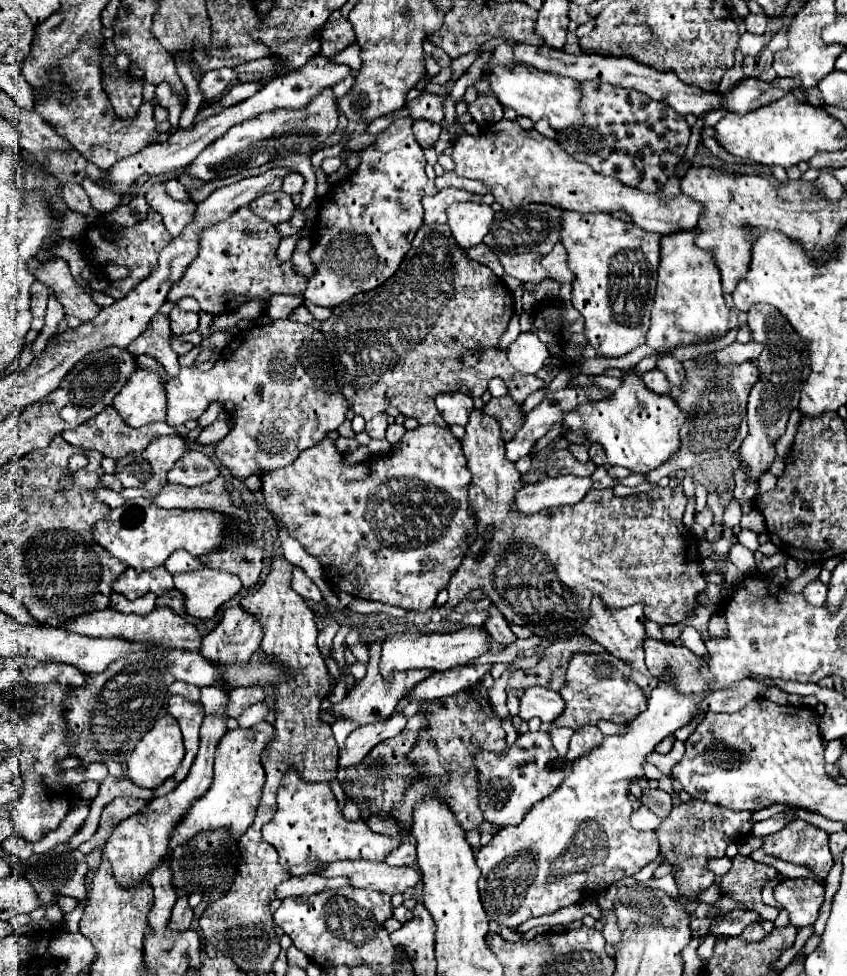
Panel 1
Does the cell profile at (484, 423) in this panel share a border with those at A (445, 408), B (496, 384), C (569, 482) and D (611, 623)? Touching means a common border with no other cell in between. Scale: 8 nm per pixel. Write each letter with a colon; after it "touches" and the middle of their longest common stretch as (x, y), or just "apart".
A: touches (468, 417)
B: apart
C: touches (544, 508)
D: touches (610, 607)

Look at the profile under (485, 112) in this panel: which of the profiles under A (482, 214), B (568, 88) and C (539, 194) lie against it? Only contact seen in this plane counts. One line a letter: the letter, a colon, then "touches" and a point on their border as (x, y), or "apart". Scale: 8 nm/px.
A: apart
B: touches (498, 100)
C: touches (492, 123)

